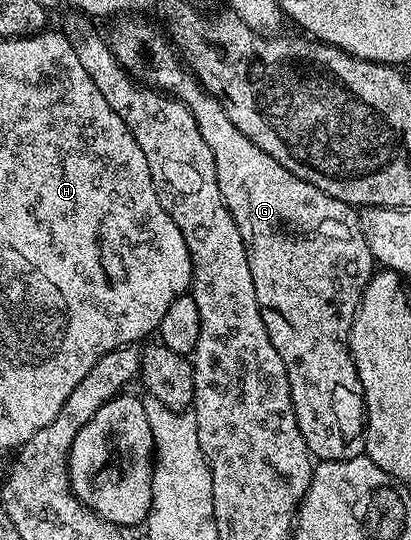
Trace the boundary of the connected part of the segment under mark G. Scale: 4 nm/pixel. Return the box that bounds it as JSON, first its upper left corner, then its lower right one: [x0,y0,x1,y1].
[107,16,375,462]

